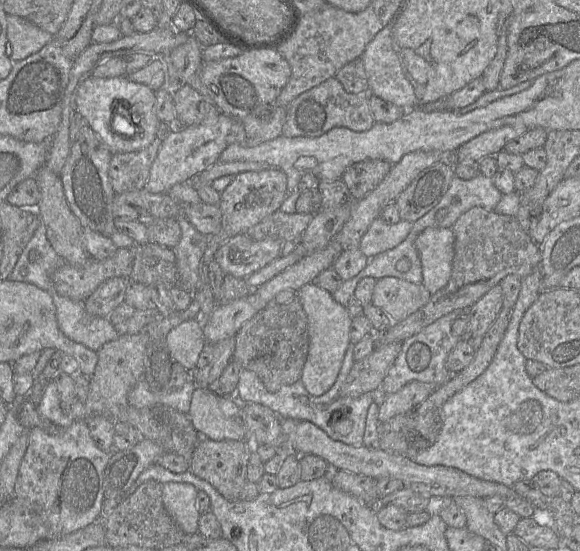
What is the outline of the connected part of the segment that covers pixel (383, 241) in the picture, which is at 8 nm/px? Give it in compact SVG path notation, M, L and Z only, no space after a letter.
M377 217L361 238L359 249L368 258L393 249L403 242L412 228L412 222L400 220L396 224L387 224Z

